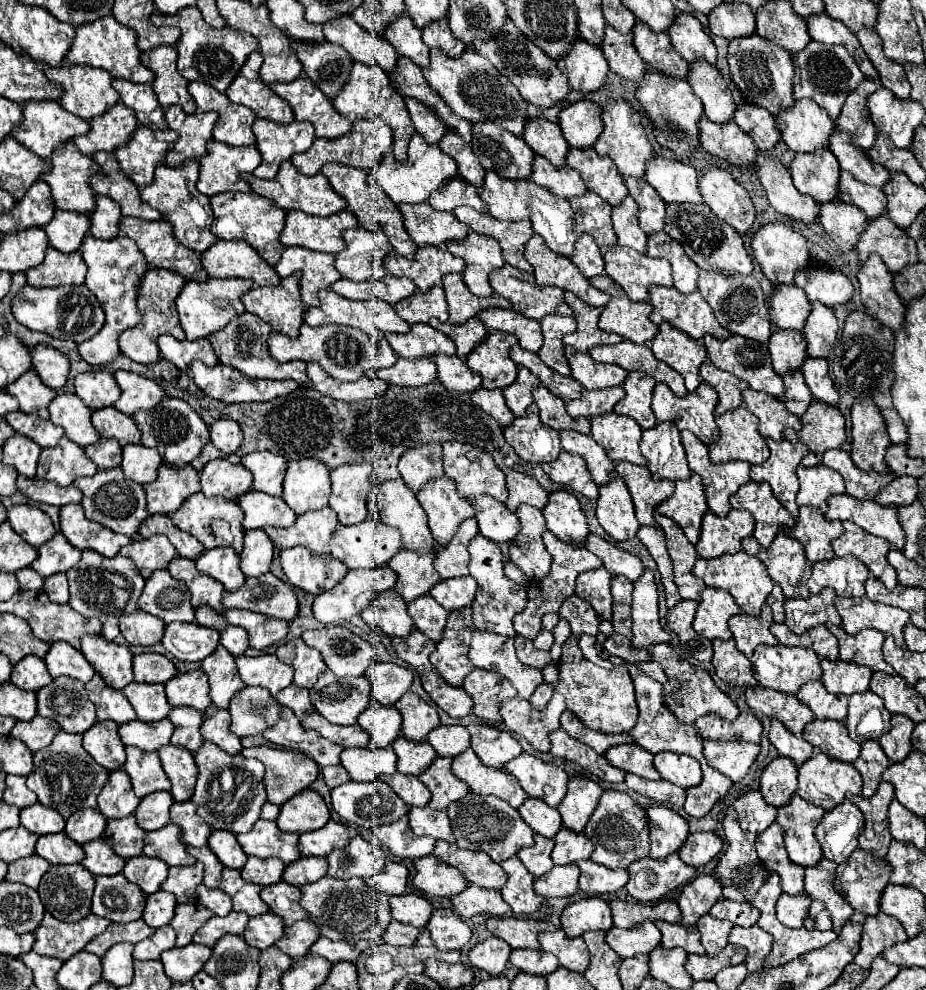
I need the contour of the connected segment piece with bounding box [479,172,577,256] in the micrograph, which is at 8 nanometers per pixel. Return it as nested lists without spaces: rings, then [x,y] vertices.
[[[487,172],[485,184],[479,192],[481,200],[489,206],[489,214],[497,220],[525,220],[529,218],[533,222],[533,228],[539,236],[543,236],[545,244],[561,254],[561,256],[571,256],[573,246],[575,246],[575,232],[573,232],[573,208],[569,200],[555,196],[549,188],[539,186],[531,180],[509,180],[499,176],[497,172]]]

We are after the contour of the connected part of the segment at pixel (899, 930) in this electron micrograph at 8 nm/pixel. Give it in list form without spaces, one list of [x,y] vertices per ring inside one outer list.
[[[879,912],[877,916],[869,916],[863,924],[859,952],[853,962],[863,970],[869,970],[873,958],[877,958],[885,948],[905,940],[905,930],[893,916],[887,916],[883,912]]]

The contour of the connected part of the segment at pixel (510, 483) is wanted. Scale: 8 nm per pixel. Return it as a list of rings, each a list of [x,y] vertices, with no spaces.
[[[501,468],[501,470],[507,478],[507,490],[509,490],[509,498],[505,504],[511,512],[515,512],[519,504],[529,504],[533,508],[543,508],[547,504],[549,494],[539,486],[535,478],[515,472],[511,468]]]

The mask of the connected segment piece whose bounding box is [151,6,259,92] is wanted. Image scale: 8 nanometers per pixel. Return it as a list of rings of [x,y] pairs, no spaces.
[[[195,6],[189,8],[181,8],[177,14],[169,16],[169,14],[161,14],[161,12],[153,12],[151,14],[151,22],[155,26],[179,26],[181,28],[181,38],[175,44],[179,58],[177,58],[177,72],[187,78],[189,82],[205,82],[213,88],[217,88],[219,92],[225,92],[229,88],[229,84],[233,82],[233,78],[237,76],[237,72],[241,70],[241,66],[245,64],[247,56],[251,52],[255,52],[259,48],[257,38],[253,38],[247,32],[241,30],[233,30],[229,26],[225,28],[211,28],[203,22],[201,12]]]

